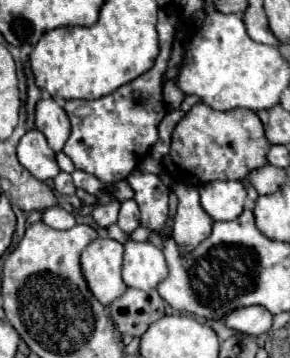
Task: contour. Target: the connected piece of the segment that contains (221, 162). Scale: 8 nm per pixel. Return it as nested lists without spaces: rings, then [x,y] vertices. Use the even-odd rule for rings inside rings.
[[[196,103],[174,127],[170,153],[162,159],[164,171],[176,181],[200,187],[218,179],[244,179],[250,169],[266,165],[266,149],[270,147],[264,137],[258,115],[250,109],[216,111],[204,103]]]

